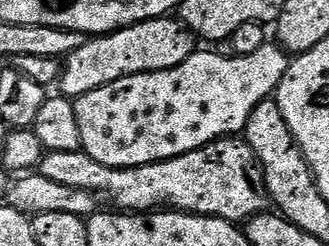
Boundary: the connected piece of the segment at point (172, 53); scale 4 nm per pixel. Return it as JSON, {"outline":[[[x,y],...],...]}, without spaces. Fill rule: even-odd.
{"outline":[[[179,18],[147,19],[120,31],[110,31],[106,35],[89,38],[78,49],[74,49],[74,53],[63,60],[58,87],[69,99],[75,101],[80,96],[94,89],[102,89],[102,85],[110,85],[110,81],[118,81],[122,77],[174,69],[182,65],[182,61],[189,59],[197,47],[197,36],[183,26]]]}

